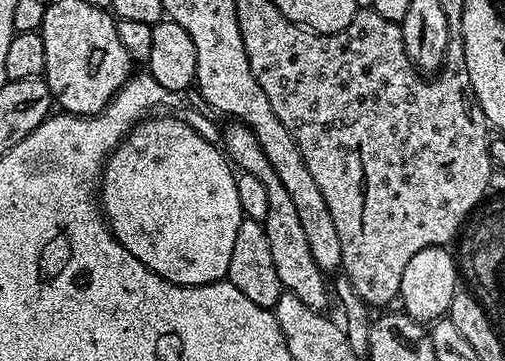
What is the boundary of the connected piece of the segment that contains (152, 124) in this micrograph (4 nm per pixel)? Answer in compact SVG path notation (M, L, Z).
M150 115L144 121L140 121L137 126L118 143L117 149L105 162L105 171L101 179L101 187L99 190L99 204L101 212L108 224L109 230L113 232L113 237L119 243L123 243L123 247L127 247L127 251L131 251L131 255L135 255L135 259L139 263L143 263L146 269L150 269L154 277L162 277L176 285L206 285L207 283L215 283L216 281L224 281L229 276L229 268L231 267L231 251L235 247L235 235L239 231L243 214L239 207L239 194L235 192L235 169L227 160L224 152L218 146L207 143L207 139L203 139L203 135L199 135L189 125L188 120L177 117L157 117L161 115Z

